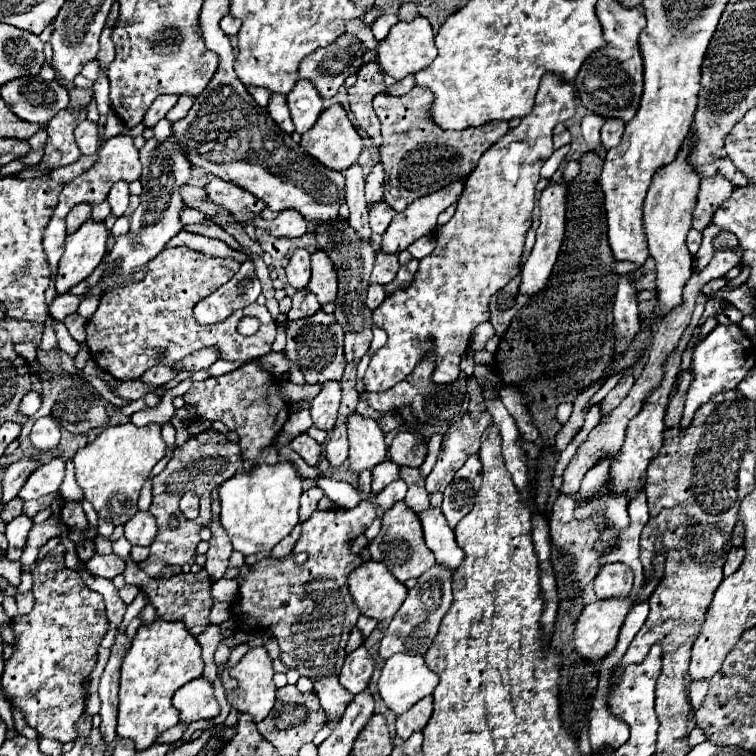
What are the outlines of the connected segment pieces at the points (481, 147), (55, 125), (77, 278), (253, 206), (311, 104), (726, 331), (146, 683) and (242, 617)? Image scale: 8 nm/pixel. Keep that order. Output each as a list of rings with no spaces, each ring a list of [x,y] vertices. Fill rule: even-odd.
[[[415,86],[409,94],[395,98],[391,94],[377,94],[373,100],[375,114],[381,122],[381,164],[385,168],[385,202],[403,212],[413,200],[433,194],[439,188],[459,180],[477,166],[479,158],[507,134],[507,122],[491,122],[479,128],[467,128],[463,132],[441,130],[429,118],[433,94],[421,86]]]
[[[75,88],[69,90],[69,104],[47,124],[47,146],[45,156],[39,166],[31,168],[61,168],[73,164],[81,152],[75,142],[73,130],[87,118],[87,106],[93,100],[93,88]]]
[[[87,220],[75,234],[67,236],[65,252],[57,268],[57,294],[67,294],[73,286],[91,276],[107,254],[107,240],[109,232],[105,224],[93,220]]]
[[[213,178],[205,186],[205,190],[207,190],[211,202],[225,206],[237,218],[237,222],[243,226],[251,224],[253,216],[261,214],[261,210],[265,208],[263,200],[259,200],[257,196],[251,196],[247,190],[239,188],[237,184],[225,182],[221,178]]]
[[[303,78],[287,94],[287,104],[299,134],[305,134],[309,128],[313,128],[319,114],[323,112],[323,98],[319,96],[317,88],[313,88],[313,84]]]
[[[729,324],[729,326],[717,326],[705,340],[701,340],[697,344],[697,348],[693,350],[693,372],[695,372],[695,380],[689,386],[687,392],[687,400],[685,400],[685,412],[683,412],[683,420],[681,426],[687,428],[693,420],[695,410],[705,404],[713,394],[717,392],[727,392],[733,390],[743,378],[745,374],[755,368],[755,348],[751,338],[747,338],[743,334],[743,330],[737,324]]]
[[[159,618],[151,624],[139,626],[133,638],[133,646],[127,652],[121,668],[117,734],[121,738],[131,738],[137,750],[149,748],[161,732],[173,728],[179,722],[179,712],[175,712],[171,704],[173,692],[201,674],[201,648],[195,636],[187,632],[183,622],[167,622]]]
[[[365,500],[351,510],[315,510],[313,516],[301,524],[301,536],[291,556],[281,560],[259,560],[245,578],[237,578],[239,604],[233,610],[239,616],[239,622],[251,622],[277,638],[281,662],[313,680],[327,720],[339,720],[347,704],[355,698],[339,684],[339,672],[347,656],[345,646],[361,614],[349,594],[347,576],[361,564],[361,556],[351,552],[351,542],[363,534],[375,518],[375,506]],[[301,552],[307,554],[303,564],[295,562],[295,554]]]

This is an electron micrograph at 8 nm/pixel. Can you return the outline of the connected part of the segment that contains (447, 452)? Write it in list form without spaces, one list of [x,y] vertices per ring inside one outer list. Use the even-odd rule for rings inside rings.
[[[475,376],[469,378],[467,390],[469,390],[469,396],[471,396],[469,408],[467,408],[465,416],[463,416],[459,422],[455,422],[455,424],[449,426],[447,434],[443,436],[443,448],[441,448],[441,452],[439,452],[437,464],[435,464],[433,472],[427,476],[427,480],[425,480],[427,492],[429,492],[429,494],[431,494],[431,492],[443,492],[443,490],[447,488],[447,484],[453,480],[455,472],[467,462],[467,458],[469,458],[471,454],[477,454],[477,452],[479,452],[481,436],[483,436],[483,432],[491,426],[491,414],[489,414],[487,408],[485,408],[485,402],[483,402],[483,390],[481,390],[479,382],[475,380]]]

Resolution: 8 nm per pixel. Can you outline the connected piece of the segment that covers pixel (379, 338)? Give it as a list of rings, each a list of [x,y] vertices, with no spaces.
[[[372,324],[373,339],[369,347],[369,352],[375,354],[375,352],[383,347],[387,342],[387,334],[384,330],[379,328],[376,324]]]

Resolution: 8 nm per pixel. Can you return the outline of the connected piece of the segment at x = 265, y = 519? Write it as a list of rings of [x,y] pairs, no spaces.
[[[279,460],[277,464],[255,464],[251,470],[235,474],[231,480],[223,482],[219,486],[221,526],[231,538],[233,548],[245,556],[269,552],[295,528],[301,494],[301,476],[289,460]]]

